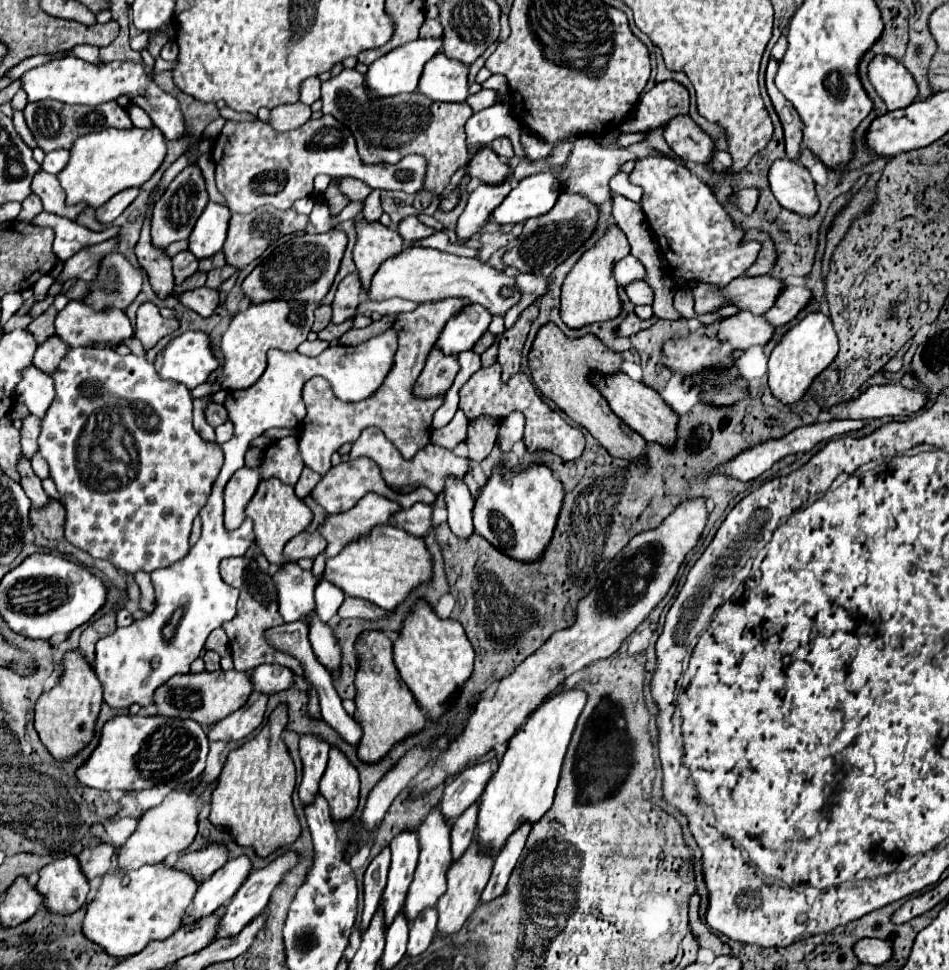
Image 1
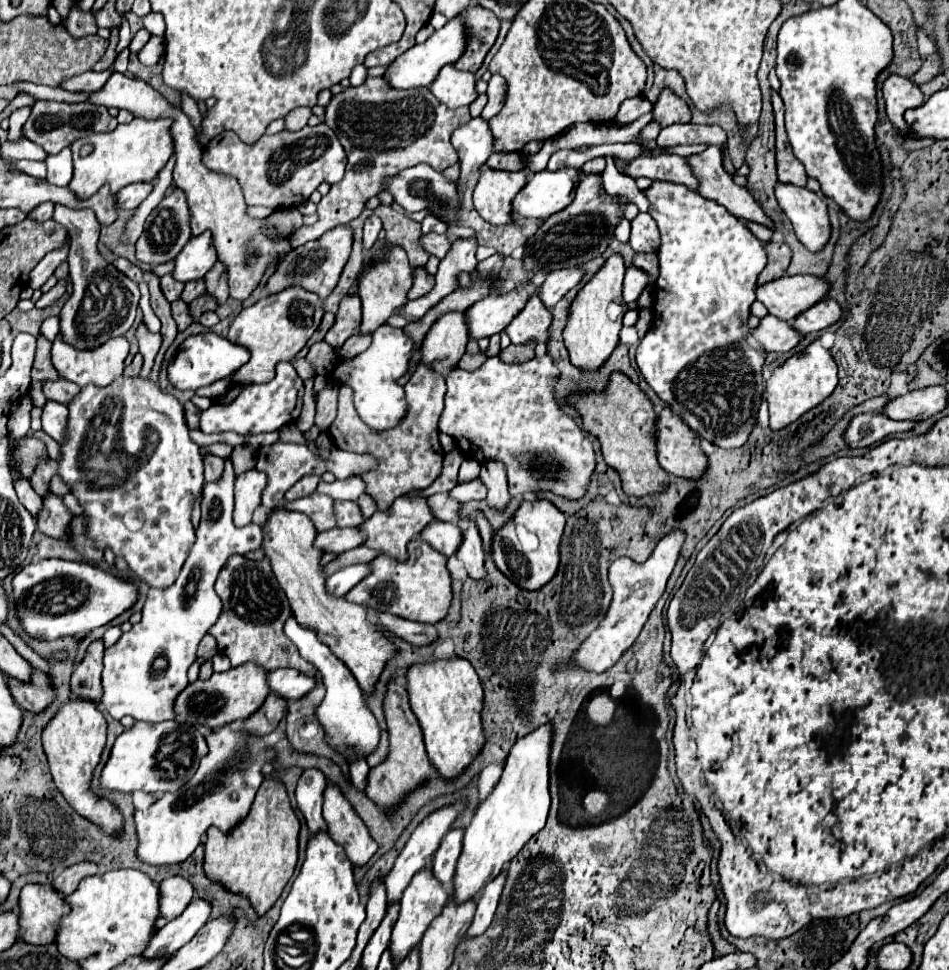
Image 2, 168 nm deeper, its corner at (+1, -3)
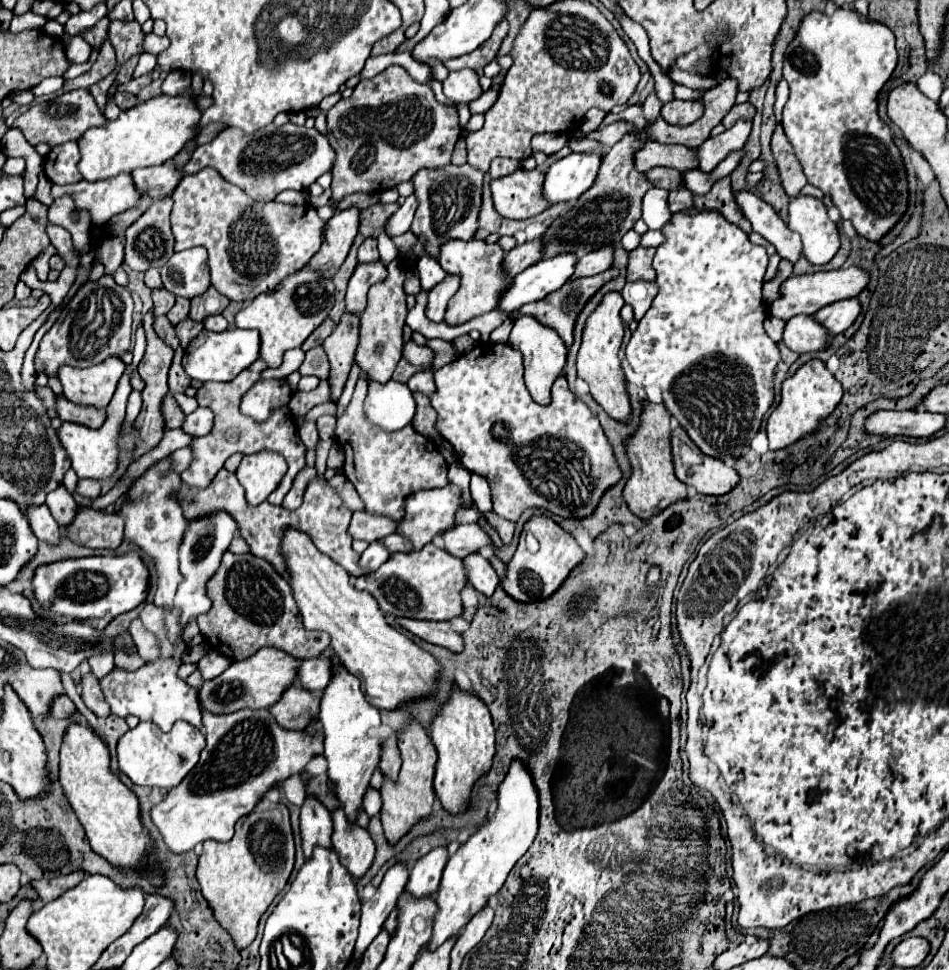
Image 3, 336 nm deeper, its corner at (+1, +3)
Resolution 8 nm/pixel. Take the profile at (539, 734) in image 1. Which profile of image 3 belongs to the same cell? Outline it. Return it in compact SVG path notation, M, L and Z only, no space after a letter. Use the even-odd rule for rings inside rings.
M514 761L506 779L498 791L498 809L492 821L486 821L466 845L462 845L446 863L438 893L436 905L438 911L434 915L432 937L426 945L428 951L434 951L446 939L458 937L466 923L488 905L488 899L496 895L508 873L514 869L516 861L528 851L538 831L538 791L524 763Z

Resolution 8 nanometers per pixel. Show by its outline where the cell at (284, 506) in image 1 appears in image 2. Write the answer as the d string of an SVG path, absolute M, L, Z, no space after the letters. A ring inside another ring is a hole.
M274 507L262 523L262 533L262 551L268 557L298 623L316 629L320 639L332 649L332 653L348 665L358 685L364 691L372 691L372 685L378 681L386 659L394 653L394 645L384 639L382 631L376 625L370 625L366 621L366 605L356 605L346 601L344 597L332 597L326 593L320 565L322 553L312 547L316 537L314 523L310 523L310 519L302 513Z

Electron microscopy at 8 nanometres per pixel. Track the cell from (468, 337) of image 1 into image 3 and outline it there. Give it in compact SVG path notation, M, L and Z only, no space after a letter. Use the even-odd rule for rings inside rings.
M564 253L558 257L542 259L530 269L524 269L514 277L512 287L500 297L500 309L510 315L526 303L540 301L572 277L576 263L578 257L574 253Z

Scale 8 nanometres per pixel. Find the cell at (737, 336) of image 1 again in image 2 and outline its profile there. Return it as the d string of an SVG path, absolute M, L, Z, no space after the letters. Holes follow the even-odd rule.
M766 315L760 319L758 327L752 329L752 337L766 351L776 351L776 353L786 353L800 341L800 335L792 329L790 323L780 321L772 315Z

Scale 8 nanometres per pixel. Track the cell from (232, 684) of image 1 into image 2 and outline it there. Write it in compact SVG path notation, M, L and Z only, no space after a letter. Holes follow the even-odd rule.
M246 663L224 673L214 673L208 681L198 679L190 683L182 693L178 693L178 699L174 701L174 713L176 719L182 723L198 723L218 729L232 721L242 721L250 717L264 703L268 693L270 689L266 685L266 669L254 663Z

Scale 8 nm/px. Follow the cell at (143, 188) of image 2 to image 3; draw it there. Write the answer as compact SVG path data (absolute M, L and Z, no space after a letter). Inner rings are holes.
M162 163L158 167L144 167L132 171L134 183L140 193L150 195L154 201L172 195L172 191L178 187L180 179L184 177L182 169L174 167L174 163Z

